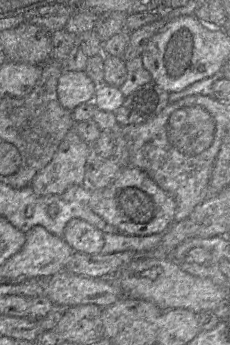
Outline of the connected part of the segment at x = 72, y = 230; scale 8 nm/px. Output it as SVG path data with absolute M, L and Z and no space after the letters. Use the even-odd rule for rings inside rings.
M73 218L66 224L62 238L74 252L99 254L104 245L103 234L88 222Z

